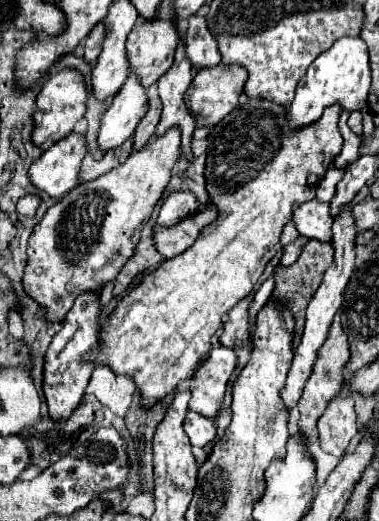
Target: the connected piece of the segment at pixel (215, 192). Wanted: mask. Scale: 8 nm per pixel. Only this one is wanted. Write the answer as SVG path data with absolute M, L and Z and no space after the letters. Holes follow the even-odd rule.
M250 99L244 107L234 109L216 127L212 127L208 135L204 177L210 205L218 211L216 223L202 227L192 247L188 247L182 255L166 259L156 271L148 273L138 287L120 299L100 329L98 347L84 355L84 361L92 363L94 369L106 365L116 375L128 375L136 383L144 409L152 409L170 391L174 391L182 379L188 379L200 359L208 355L210 339L220 327L222 315L252 291L266 263L278 253L280 233L292 219L292 207L316 197L316 185L324 179L328 165L342 149L342 135L338 131L340 113L342 111L336 111L336 107L328 107L324 109L324 115L312 123L312 127L304 127L304 131L292 135L288 131L288 123L284 123L282 105ZM308 175L316 175L318 181L310 185Z

